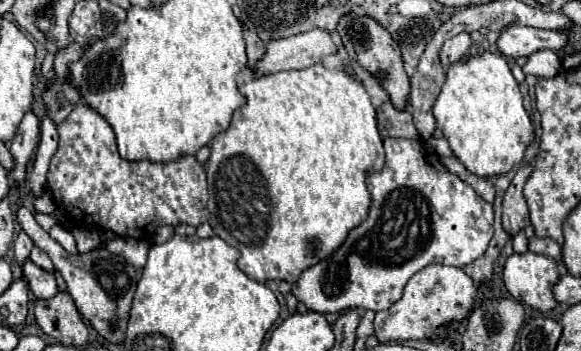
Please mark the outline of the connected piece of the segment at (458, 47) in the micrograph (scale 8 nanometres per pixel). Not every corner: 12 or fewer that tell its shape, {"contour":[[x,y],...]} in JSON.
{"contour":[[470,35],[448,39],[440,51],[442,67],[462,59],[470,49]]}

